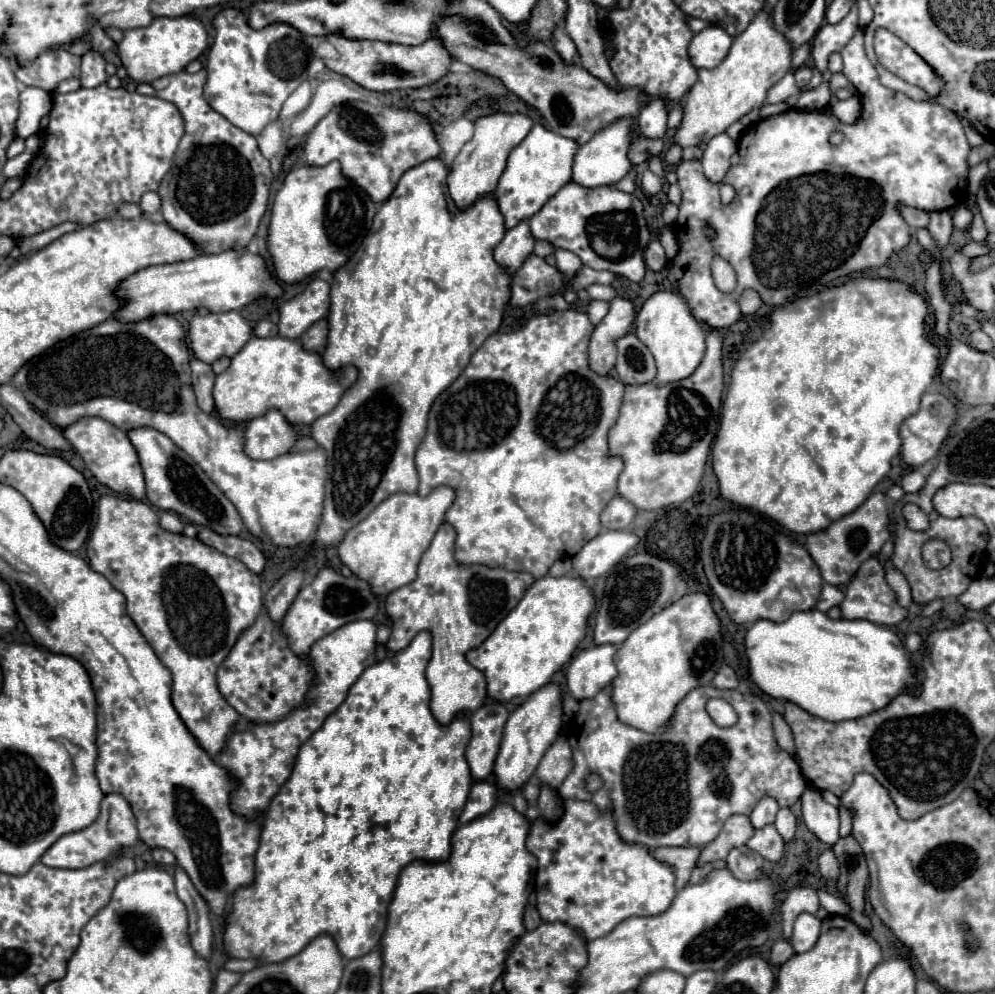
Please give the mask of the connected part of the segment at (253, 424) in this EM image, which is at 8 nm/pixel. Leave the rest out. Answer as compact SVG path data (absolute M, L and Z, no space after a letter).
M279 411L253 419L245 427L245 455L257 461L275 459L291 449L297 431L283 419Z

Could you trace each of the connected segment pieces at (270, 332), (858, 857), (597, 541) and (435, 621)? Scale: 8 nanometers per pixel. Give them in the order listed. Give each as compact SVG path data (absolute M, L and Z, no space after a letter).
M259 321L257 327L255 327L255 337L275 337L277 335L277 325L271 323L271 321Z
M849 835L839 839L833 845L833 853L839 859L839 877L837 877L837 891L841 899L849 905L849 919L863 931L871 929L871 921L865 915L865 887L867 887L867 863L863 859L863 851L859 843Z
M603 531L595 539L583 545L579 553L571 557L575 577L595 579L609 573L625 553L639 543L639 537L631 531Z
M443 523L421 557L417 579L387 597L387 613L393 621L393 631L385 645L389 651L405 649L421 631L433 635L433 657L429 663L431 711L441 725L449 725L459 713L471 715L485 703L485 675L467 663L465 653L489 637L535 581L525 571L515 573L499 567L459 565L453 557L453 543L455 531Z

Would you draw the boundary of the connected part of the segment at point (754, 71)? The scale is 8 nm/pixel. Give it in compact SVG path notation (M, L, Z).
M757 13L751 25L733 39L731 53L715 69L699 69L697 83L689 89L683 101L683 121L677 127L673 143L679 147L691 147L709 143L715 135L725 133L729 125L751 113L765 103L767 91L789 73L791 45L771 27L771 15Z

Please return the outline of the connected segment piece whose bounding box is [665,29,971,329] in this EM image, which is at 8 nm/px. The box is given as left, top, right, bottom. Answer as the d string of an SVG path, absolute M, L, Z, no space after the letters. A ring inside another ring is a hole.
M883 29L877 31L877 35L875 35L875 53L877 53L879 63L881 63L885 69L893 71L895 75L899 75L901 79L905 79L905 81L911 83L911 85L923 87L925 93L929 95L929 101L913 101L911 97L907 97L907 95L903 95L903 93L897 93L897 91L891 91L891 89L887 89L887 87L883 87L883 85L879 83L879 79L877 79L875 67L871 65L871 61L869 61L867 55L865 55L865 49L863 49L863 35L861 35L861 31L857 31L855 39L851 39L851 43L847 43L847 47L845 47L840 54L843 55L844 64L842 73L854 85L860 96L862 113L859 123L843 125L843 123L839 123L837 119L823 115L821 111L817 111L817 113L805 113L805 111L789 109L789 111L785 111L785 113L781 113L781 115L777 115L777 117L767 117L767 119L763 119L763 121L757 121L757 123L749 125L749 127L745 129L747 133L743 131L743 137L741 137L738 142L740 163L739 165L735 165L735 167L731 167L731 169L727 171L727 177L725 177L725 181L727 181L729 185L733 185L733 187L735 187L735 193L737 193L735 199L733 199L729 205L723 205L723 203L721 203L719 185L713 185L711 181L705 179L699 161L681 161L681 163L677 165L675 173L677 173L677 177L679 177L679 187L681 187L681 193L683 193L683 201L681 201L681 205L679 205L679 217L677 217L677 221L675 221L675 225L673 225L673 233L675 233L675 237L677 237L679 253L675 255L673 261L667 263L665 275L667 275L667 281L671 283L673 291L679 293L679 295L687 301L687 305L689 305L689 309L691 309L691 313L693 313L695 319L707 323L707 325L713 327L713 329L729 327L729 325L733 325L733 323L739 319L739 315L741 315L741 313L739 313L739 307L737 307L737 299L739 299L739 295L743 293L743 289L755 289L755 291L761 295L763 303L767 303L767 305L771 305L771 307L781 307L781 305L785 305L787 301L795 299L799 291L809 289L813 283L815 283L815 287L819 287L819 285L829 285L829 283L841 279L841 277L847 277L847 275L853 275L853 273L861 273L861 271L867 271L867 269L877 269L877 267L881 267L881 265L887 263L887 259L889 259L891 253L905 249L907 243L909 243L909 237L911 237L911 235L909 235L909 225L903 221L903 217L901 217L899 211L895 209L897 203L905 203L905 205L911 205L911 207L917 207L917 209L923 209L923 211L947 211L947 209L953 209L955 205L963 203L963 199L967 197L967 171L969 171L967 157L969 157L971 145L967 143L967 137L965 137L965 133L963 133L959 115L955 115L953 111L949 111L949 109L941 107L939 103L931 101L931 99L935 99L937 93L941 91L941 85L943 85L943 83L939 81L939 77L935 77L935 73L931 71L931 67L927 67L927 63L923 63L923 59L919 59L919 55L915 55L915 51L911 51L911 47L907 47L897 35L891 35L889 31L883 31ZM833 131L839 131L839 133L845 135L845 139L843 139L839 145L831 145L831 143L829 143L829 137L831 137ZM705 221L709 221L709 223L715 227L715 239L713 239L711 243L709 243L707 239L703 239L703 223L705 223ZM715 253L719 253L725 261L729 261L731 267L733 267L735 273L737 273L737 289L735 289L733 293L727 293L727 295L725 295L725 293L721 293L721 291L713 285L713 277L711 277L709 265L711 265L711 259L713 259Z

